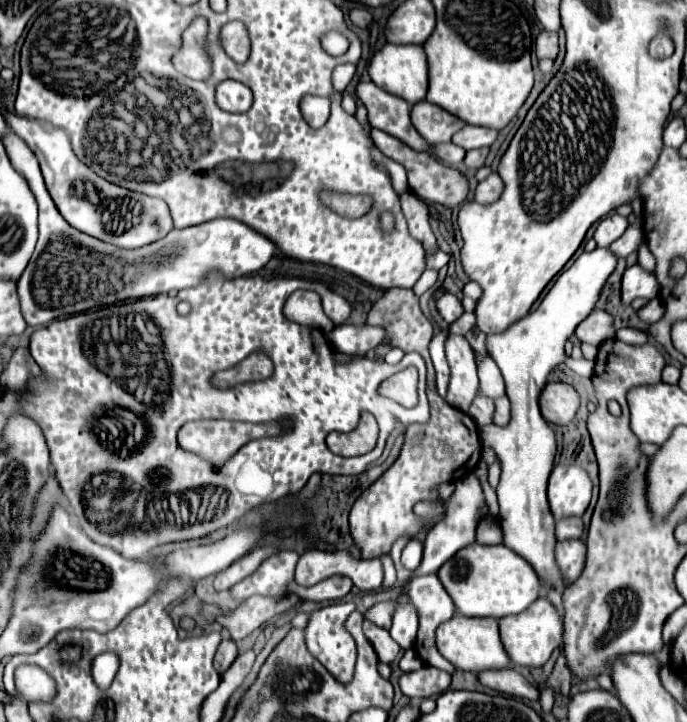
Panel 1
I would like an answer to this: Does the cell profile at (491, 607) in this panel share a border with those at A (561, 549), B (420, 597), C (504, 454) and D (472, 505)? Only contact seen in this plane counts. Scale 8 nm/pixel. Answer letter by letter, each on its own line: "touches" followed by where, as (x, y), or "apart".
A: apart
B: touches (447, 592)
C: touches (524, 559)
D: touches (454, 555)

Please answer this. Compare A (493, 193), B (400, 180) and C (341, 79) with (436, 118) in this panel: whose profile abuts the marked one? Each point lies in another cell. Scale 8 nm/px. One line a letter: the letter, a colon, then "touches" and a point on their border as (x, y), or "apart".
A: apart
B: apart
C: apart

